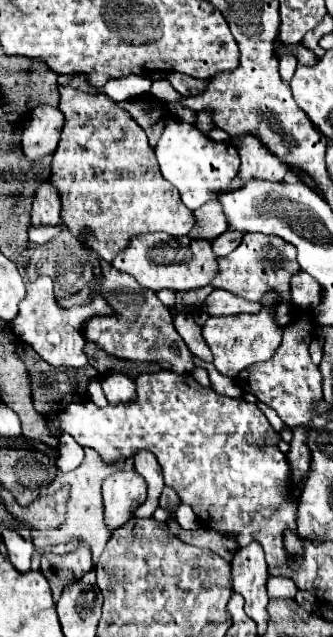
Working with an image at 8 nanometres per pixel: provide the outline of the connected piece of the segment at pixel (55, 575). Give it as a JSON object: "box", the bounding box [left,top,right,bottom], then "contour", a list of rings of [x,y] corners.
{"box":[42,547,92,601],"contour":[[[80,547],[66,555],[54,555],[54,553],[42,555],[42,573],[50,583],[54,601],[58,601],[66,585],[78,581],[88,571],[92,571],[92,555],[90,549],[86,547]]]}

